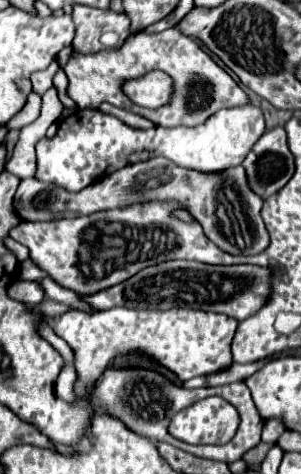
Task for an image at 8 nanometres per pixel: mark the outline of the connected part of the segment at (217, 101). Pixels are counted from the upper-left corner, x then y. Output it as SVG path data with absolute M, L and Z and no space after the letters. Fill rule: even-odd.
M168 28L158 34L132 34L120 50L98 54L72 52L64 72L68 76L68 96L78 104L78 108L98 108L100 104L107 102L136 112L156 122L158 126L198 126L222 108L244 106L250 102L248 94L232 80L232 76L178 28ZM150 70L162 70L174 80L172 102L168 104L168 108L140 108L131 103L122 91L122 84L126 80L138 78Z

